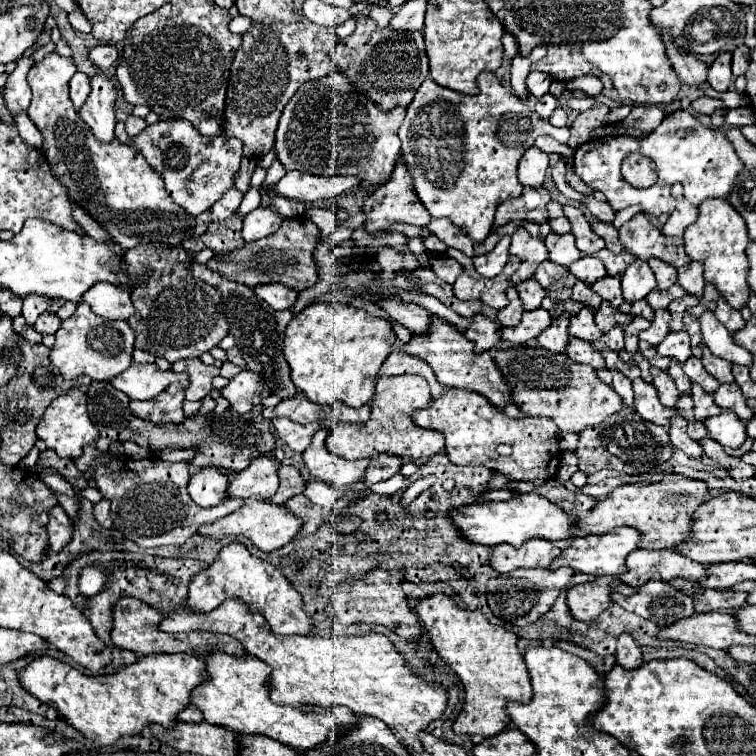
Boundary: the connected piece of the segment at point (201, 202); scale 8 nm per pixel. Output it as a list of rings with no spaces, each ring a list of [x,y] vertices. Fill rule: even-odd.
[[[161,120],[151,124],[139,138],[127,138],[125,124],[117,122],[115,136],[121,142],[131,142],[149,162],[149,166],[159,172],[165,180],[165,188],[173,202],[185,208],[189,214],[197,216],[211,210],[211,206],[233,188],[233,178],[241,164],[243,142],[227,136],[203,136],[187,120]]]

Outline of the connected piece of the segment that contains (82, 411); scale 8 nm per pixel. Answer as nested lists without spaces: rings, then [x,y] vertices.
[[[71,388],[69,392],[55,398],[37,424],[37,438],[43,440],[47,448],[55,450],[61,458],[79,458],[79,454],[83,454],[83,446],[97,440],[97,428],[87,416],[87,394],[79,388]]]

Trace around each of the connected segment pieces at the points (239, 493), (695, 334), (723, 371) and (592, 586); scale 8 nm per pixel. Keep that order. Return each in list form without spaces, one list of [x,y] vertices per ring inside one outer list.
[[[273,456],[253,458],[247,470],[235,474],[235,478],[227,488],[227,496],[245,500],[255,494],[255,496],[261,496],[261,500],[269,500],[279,488],[277,468],[279,468],[279,462]]]
[[[689,312],[683,316],[683,320],[685,320],[685,330],[689,332],[689,336],[691,336],[691,346],[693,346],[693,354],[697,356],[697,358],[701,358],[701,330],[699,330],[699,318],[695,318],[695,316],[691,316]]]
[[[703,348],[703,358],[701,358],[705,370],[717,378],[721,384],[733,384],[733,374],[731,374],[731,364],[727,360],[721,360],[721,358],[715,358],[707,348]]]
[[[599,582],[577,584],[567,590],[567,606],[575,620],[591,622],[611,604],[611,592],[621,590],[623,594],[635,592],[635,588],[623,586],[623,582],[613,582],[615,586],[601,586]]]

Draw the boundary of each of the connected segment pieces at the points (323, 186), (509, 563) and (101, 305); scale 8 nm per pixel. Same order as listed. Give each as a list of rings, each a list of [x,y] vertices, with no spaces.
[[[293,170],[273,186],[273,192],[297,202],[315,202],[341,196],[359,184],[361,178],[357,176],[311,176]]]
[[[533,538],[521,548],[499,544],[493,548],[489,564],[499,574],[509,574],[517,568],[549,568],[553,558],[559,556],[559,548],[553,542],[543,542],[543,538]]]
[[[127,282],[115,284],[95,284],[83,294],[83,300],[91,306],[91,310],[97,316],[109,318],[109,320],[127,320],[135,312],[131,302],[131,288]]]

